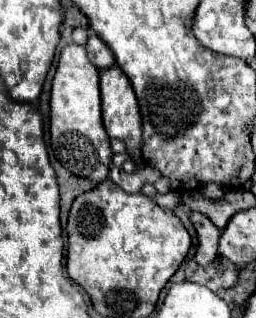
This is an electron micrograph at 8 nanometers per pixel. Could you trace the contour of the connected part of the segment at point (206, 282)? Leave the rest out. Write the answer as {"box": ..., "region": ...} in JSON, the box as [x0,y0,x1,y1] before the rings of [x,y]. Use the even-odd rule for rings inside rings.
{"box":[186,257,238,291],"region":[[[216,257],[208,265],[198,265],[196,261],[186,263],[186,281],[208,287],[210,291],[230,289],[238,281],[238,269],[232,261],[224,257]]]}

